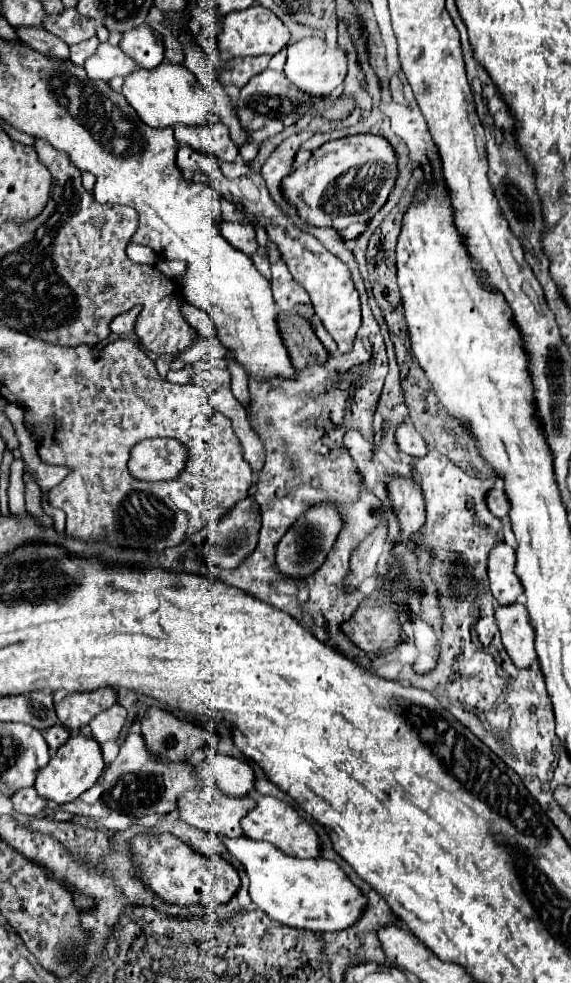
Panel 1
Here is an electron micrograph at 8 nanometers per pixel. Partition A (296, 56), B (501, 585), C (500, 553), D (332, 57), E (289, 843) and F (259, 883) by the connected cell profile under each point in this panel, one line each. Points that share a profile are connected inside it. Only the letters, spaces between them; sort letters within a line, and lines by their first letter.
A D
B C
E
F

